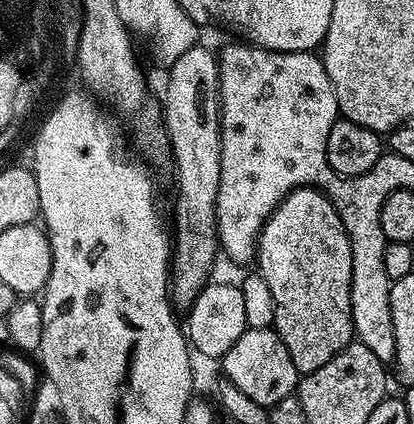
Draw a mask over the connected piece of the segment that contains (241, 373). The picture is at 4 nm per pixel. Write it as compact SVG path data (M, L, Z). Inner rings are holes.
M249 328L243 333L241 340L237 340L237 344L233 344L233 348L229 348L229 352L223 354L221 365L223 365L222 377L237 384L237 388L241 388L241 392L245 392L249 400L268 408L292 397L296 393L301 377L285 344L279 339L274 329L252 330Z

